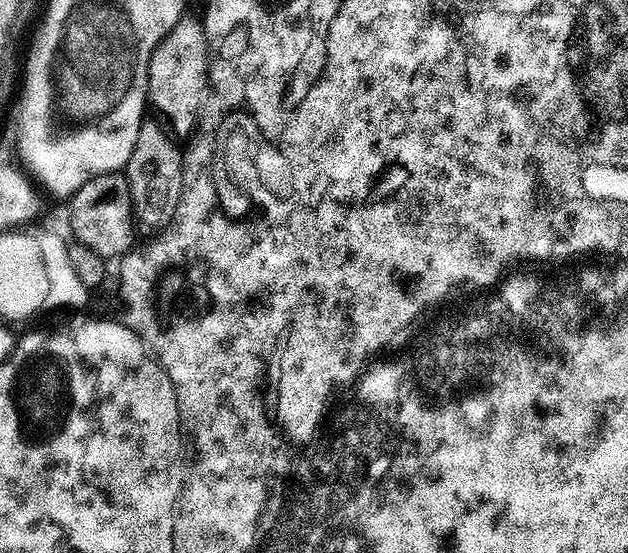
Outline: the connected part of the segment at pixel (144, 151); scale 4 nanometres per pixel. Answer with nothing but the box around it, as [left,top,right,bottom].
[125,122,183,234]

